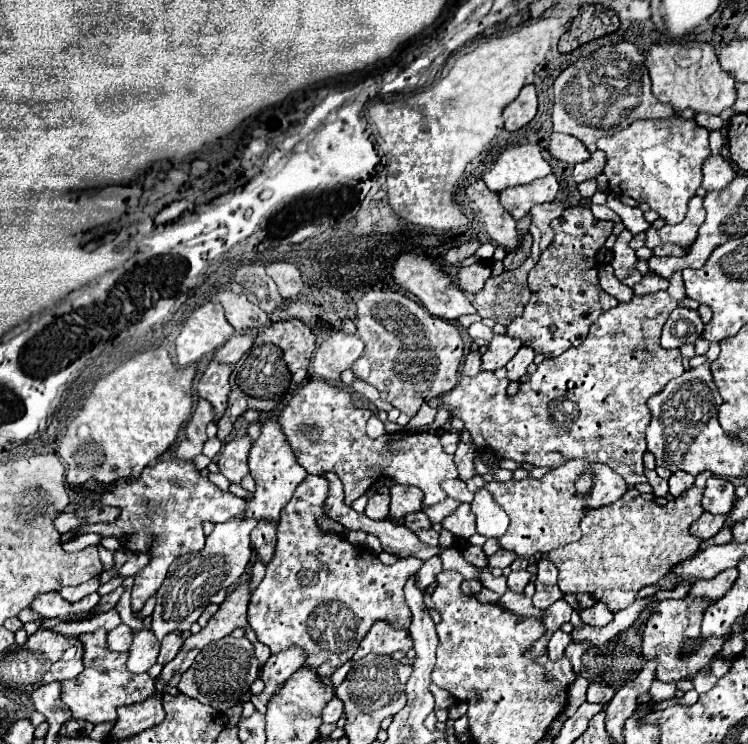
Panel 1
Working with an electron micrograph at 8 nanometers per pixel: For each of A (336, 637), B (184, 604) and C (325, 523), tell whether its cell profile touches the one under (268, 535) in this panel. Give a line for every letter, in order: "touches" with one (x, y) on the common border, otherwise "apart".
A: touches (275, 544)
B: touches (250, 535)
C: apart

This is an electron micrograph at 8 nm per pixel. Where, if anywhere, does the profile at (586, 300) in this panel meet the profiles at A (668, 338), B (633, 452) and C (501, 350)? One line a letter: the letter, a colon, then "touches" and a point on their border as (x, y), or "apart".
A: apart
B: touches (585, 336)
C: touches (514, 337)

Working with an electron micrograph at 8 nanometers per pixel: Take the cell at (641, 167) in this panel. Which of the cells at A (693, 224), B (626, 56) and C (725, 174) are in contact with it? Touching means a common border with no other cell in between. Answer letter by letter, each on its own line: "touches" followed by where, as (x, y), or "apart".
A: touches (685, 214)
B: touches (631, 124)
C: touches (701, 168)

